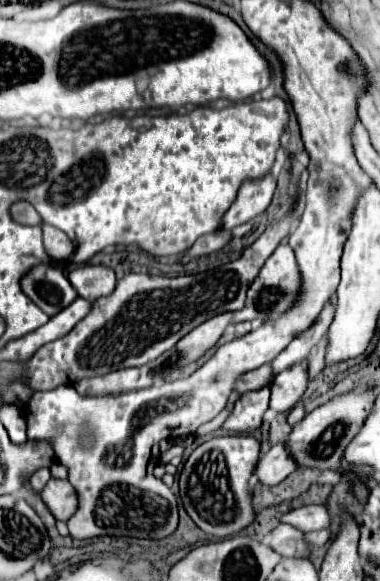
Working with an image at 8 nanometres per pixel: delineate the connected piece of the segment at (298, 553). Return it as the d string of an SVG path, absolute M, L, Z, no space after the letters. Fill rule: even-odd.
M277 525L271 531L269 547L281 557L309 557L311 555L311 547L305 543L303 533L285 525Z

